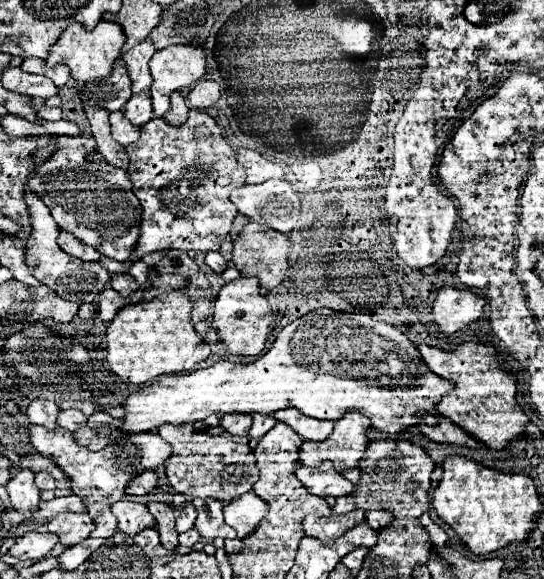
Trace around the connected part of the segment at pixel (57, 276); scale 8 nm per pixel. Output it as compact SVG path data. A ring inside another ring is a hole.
M24 193L24 199L28 201L28 213L30 213L30 225L32 233L28 237L28 247L26 247L26 265L30 273L44 285L48 285L52 291L56 291L60 297L76 303L92 303L98 301L100 293L108 287L110 283L110 273L106 267L102 267L100 261L78 261L76 257L64 253L58 243L57 237L60 230L56 221L50 215L50 209L36 197L36 193ZM66 293L76 293L76 295L66 295Z

